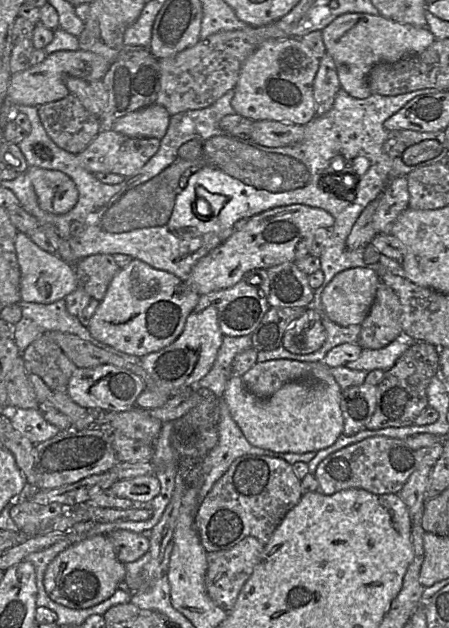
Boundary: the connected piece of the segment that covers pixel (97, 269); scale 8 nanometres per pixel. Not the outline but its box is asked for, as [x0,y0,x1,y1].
[75,254,120,301]

